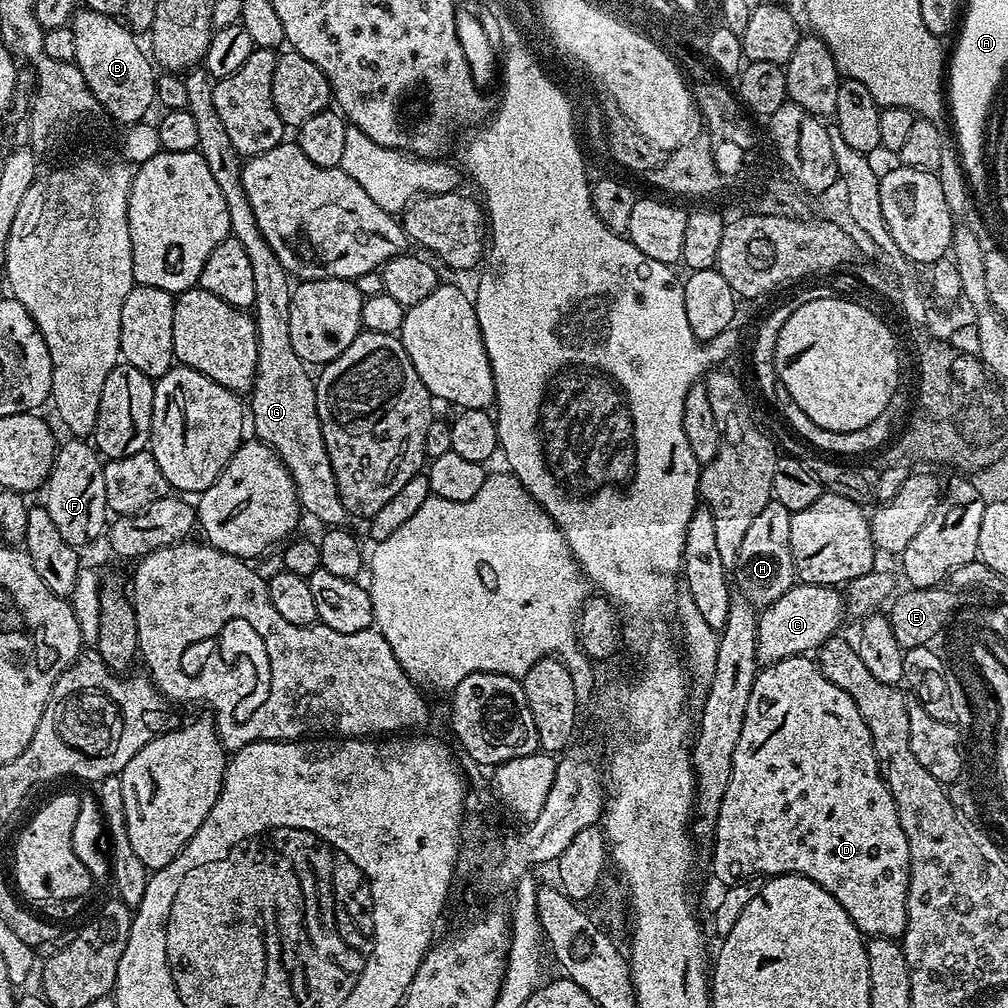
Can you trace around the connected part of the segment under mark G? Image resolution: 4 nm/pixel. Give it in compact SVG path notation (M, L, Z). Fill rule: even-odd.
M197 66L183 77L189 98L187 111L194 118L198 129L198 150L202 158L206 158L206 166L210 166L210 174L214 174L214 182L222 190L222 198L226 198L226 208L230 210L231 235L242 242L246 255L250 258L250 267L254 273L254 319L258 334L258 366L256 380L252 384L250 399L250 428L255 439L261 440L273 448L280 461L288 468L296 487L296 496L300 499L301 509L308 512L316 520L321 520L324 526L344 526L350 520L350 513L338 494L338 486L334 478L334 470L330 466L330 454L326 450L326 442L322 438L322 426L318 418L318 402L316 401L316 381L313 373L306 367L304 361L294 354L294 345L290 342L290 298L294 287L287 270L278 262L278 254L270 250L270 242L262 238L262 230L258 230L258 222L254 222L254 210L250 210L250 198L246 198L246 190L242 186L242 157L234 150L234 142L230 142L230 134L226 134L226 126L222 126L222 118L218 118L218 110L214 107L212 97L213 81L203 67Z

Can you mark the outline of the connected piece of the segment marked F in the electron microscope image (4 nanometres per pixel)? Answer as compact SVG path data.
M71 437L57 447L55 460L44 486L45 490L44 507L66 542L83 548L84 545L103 537L109 515L105 494L104 462L89 441Z

